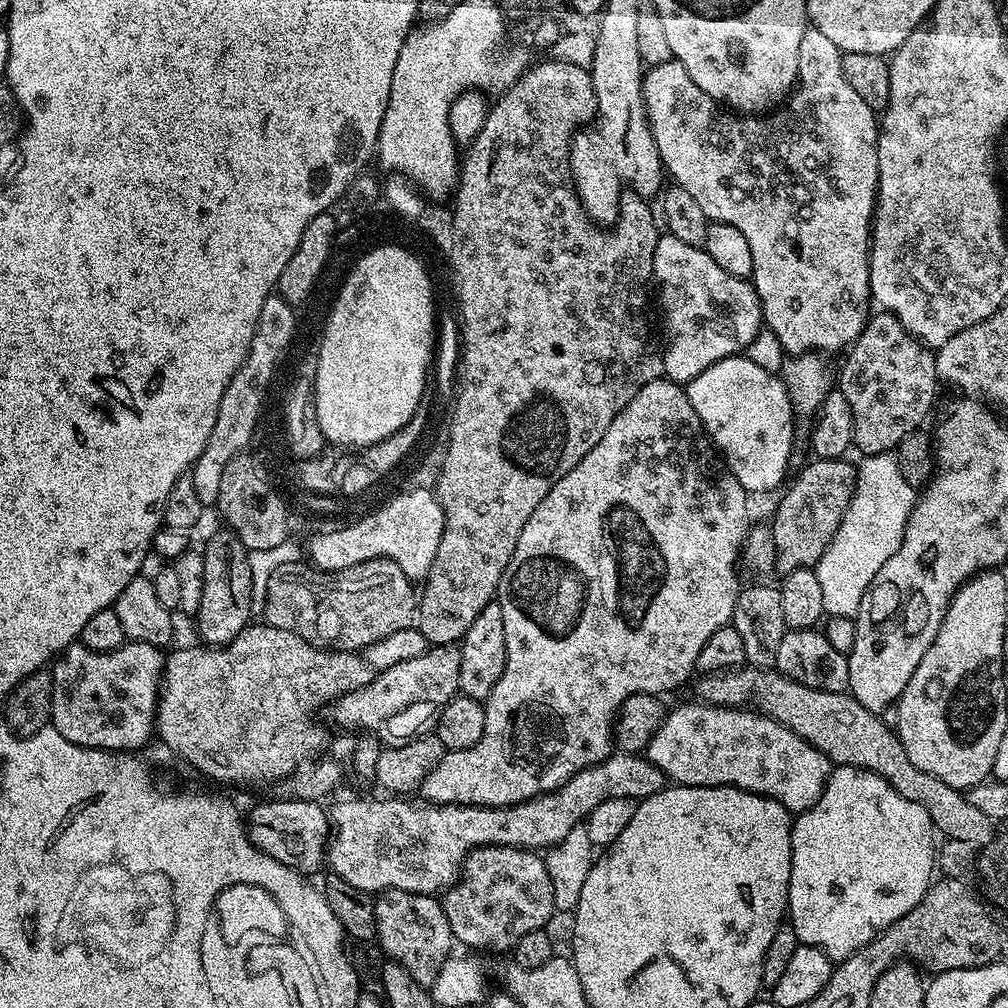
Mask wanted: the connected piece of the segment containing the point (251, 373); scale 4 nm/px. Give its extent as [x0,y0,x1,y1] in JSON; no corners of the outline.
[190,294,293,506]

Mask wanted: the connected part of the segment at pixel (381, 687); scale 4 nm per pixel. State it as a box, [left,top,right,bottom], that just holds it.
[330,644,460,742]

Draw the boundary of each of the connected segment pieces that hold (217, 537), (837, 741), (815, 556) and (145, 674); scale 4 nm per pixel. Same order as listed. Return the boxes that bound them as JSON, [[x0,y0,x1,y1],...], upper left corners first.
[[194,530,254,646],[695,666,992,845],[770,458,856,574],[50,640,165,754]]

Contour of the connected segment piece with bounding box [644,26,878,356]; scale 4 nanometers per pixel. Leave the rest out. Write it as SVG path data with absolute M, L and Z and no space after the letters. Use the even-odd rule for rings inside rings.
M808 27L802 42L798 45L798 74L794 91L787 97L786 103L771 114L737 114L727 107L721 106L717 100L710 98L698 85L694 78L686 74L686 66L677 60L667 60L661 64L651 65L644 76L644 113L648 115L648 125L652 131L654 142L658 146L660 160L664 163L665 173L677 184L692 195L698 206L712 222L726 222L734 226L746 238L746 246L750 246L752 274L750 283L756 289L760 299L760 314L763 323L772 331L772 336L785 348L785 353L800 356L803 352L813 354L843 353L868 325L870 315L870 278L868 277L868 254L870 251L870 227L872 214L876 205L876 183L878 182L878 154L876 153L876 134L878 131L877 113L846 82L842 74L842 53L822 30Z

